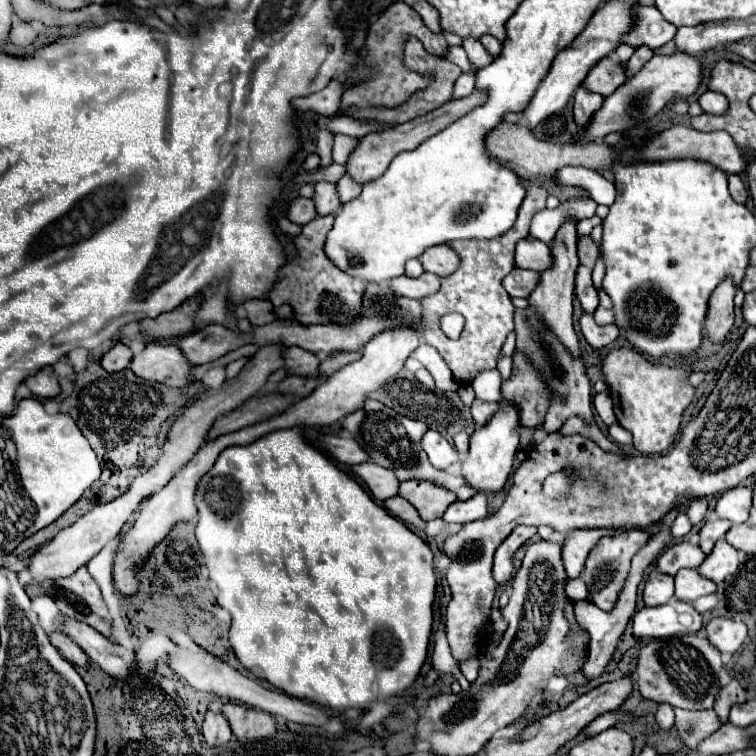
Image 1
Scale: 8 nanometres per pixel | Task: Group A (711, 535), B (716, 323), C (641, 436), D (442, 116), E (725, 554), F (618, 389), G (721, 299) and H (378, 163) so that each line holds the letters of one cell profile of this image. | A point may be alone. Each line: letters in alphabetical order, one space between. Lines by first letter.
A
B G
C F
D H
E

